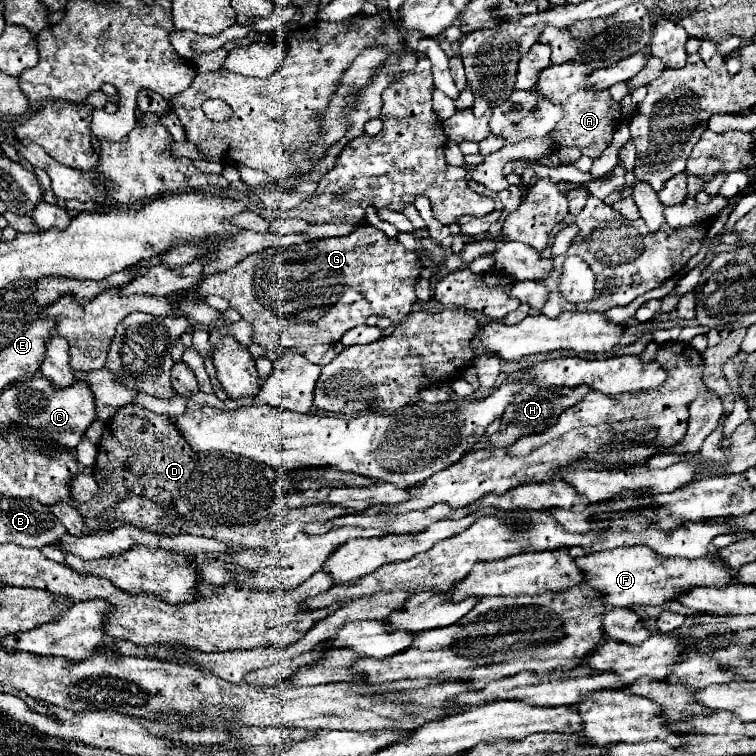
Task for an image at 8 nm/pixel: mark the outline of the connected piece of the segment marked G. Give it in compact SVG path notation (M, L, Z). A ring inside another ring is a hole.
M358 225L346 237L326 237L310 243L288 245L288 247L268 247L256 255L248 255L236 267L208 277L200 287L201 297L220 295L228 299L242 319L254 325L254 343L266 351L266 357L276 363L284 355L284 327L286 327L286 349L296 349L300 353L310 351L320 343L338 343L342 335L366 323L370 315L388 317L394 325L406 319L416 303L414 285L424 269L424 261L416 251L408 251L396 239L388 239L382 231L372 225ZM314 309L326 309L326 315L314 315Z

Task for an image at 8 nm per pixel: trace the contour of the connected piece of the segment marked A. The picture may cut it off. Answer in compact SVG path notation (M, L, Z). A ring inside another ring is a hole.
M578 61L550 65L540 73L534 91L544 99L550 99L550 101L562 105L565 111L564 117L551 132L552 146L555 148L577 147L580 148L582 155L598 159L602 155L602 151L612 143L614 131L620 125L622 111L620 111L620 103L616 103L610 97L608 89L604 89L604 91L590 89L590 85L588 85L590 73L592 73L592 67L578 63Z

